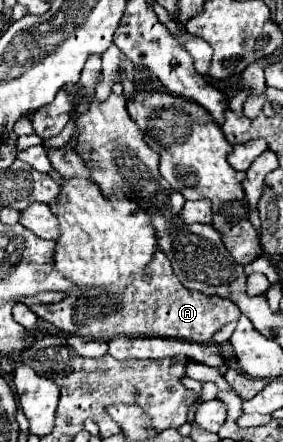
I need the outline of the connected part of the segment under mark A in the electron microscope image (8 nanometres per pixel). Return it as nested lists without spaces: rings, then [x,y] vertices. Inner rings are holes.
[[[163,251],[155,253],[155,259],[137,275],[129,285],[113,285],[113,289],[79,289],[73,287],[69,297],[57,305],[33,305],[31,311],[53,323],[65,333],[75,333],[85,339],[111,339],[117,335],[127,337],[165,337],[195,343],[209,343],[213,335],[239,319],[239,307],[223,297],[189,291],[173,275],[171,263]]]

